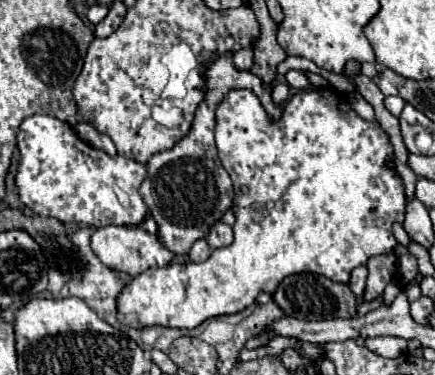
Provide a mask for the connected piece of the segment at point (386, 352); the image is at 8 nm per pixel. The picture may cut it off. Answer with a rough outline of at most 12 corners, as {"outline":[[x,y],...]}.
{"outline":[[392,336],[368,338],[366,348],[384,358],[406,352],[406,340]]}

